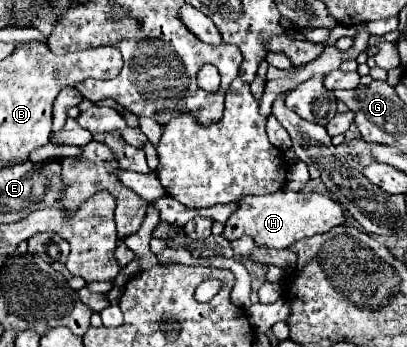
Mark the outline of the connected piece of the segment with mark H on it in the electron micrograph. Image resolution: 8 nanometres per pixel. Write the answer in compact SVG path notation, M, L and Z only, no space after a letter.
M283 188L283 190L277 190L277 192L267 194L267 196L241 198L237 210L225 222L225 230L221 236L229 242L243 238L243 236L249 236L255 240L257 246L289 248L293 242L297 242L301 238L325 234L343 222L345 222L343 210L331 198L317 194L317 192L305 194L305 192L291 192L291 190Z

